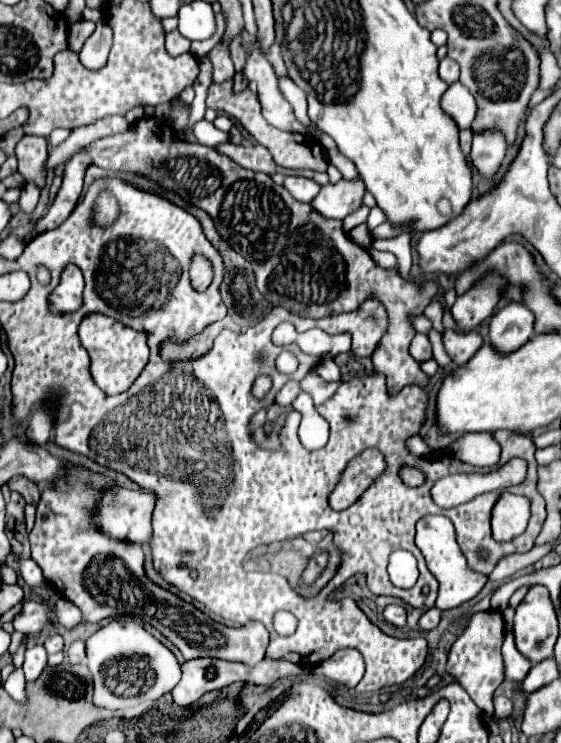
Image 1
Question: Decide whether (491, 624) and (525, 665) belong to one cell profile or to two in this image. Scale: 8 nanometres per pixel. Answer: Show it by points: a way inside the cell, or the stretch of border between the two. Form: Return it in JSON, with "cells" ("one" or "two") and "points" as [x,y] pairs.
{"cells":"two","points":[[503,685],[505,667],[501,648],[505,639],[505,632]]}

